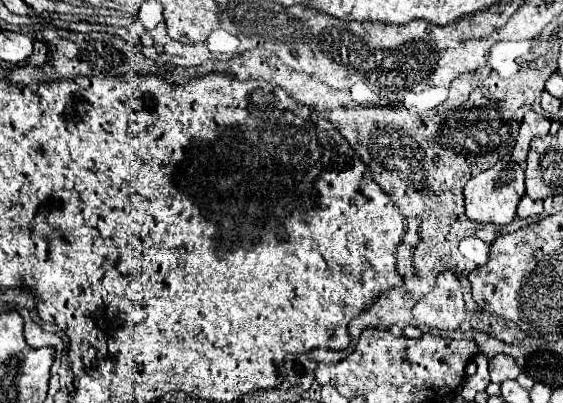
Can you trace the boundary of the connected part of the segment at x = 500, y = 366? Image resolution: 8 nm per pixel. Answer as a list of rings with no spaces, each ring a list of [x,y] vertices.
[[[497,354],[489,360],[489,372],[491,372],[491,382],[501,384],[507,378],[517,378],[521,374],[521,368],[513,356]]]

